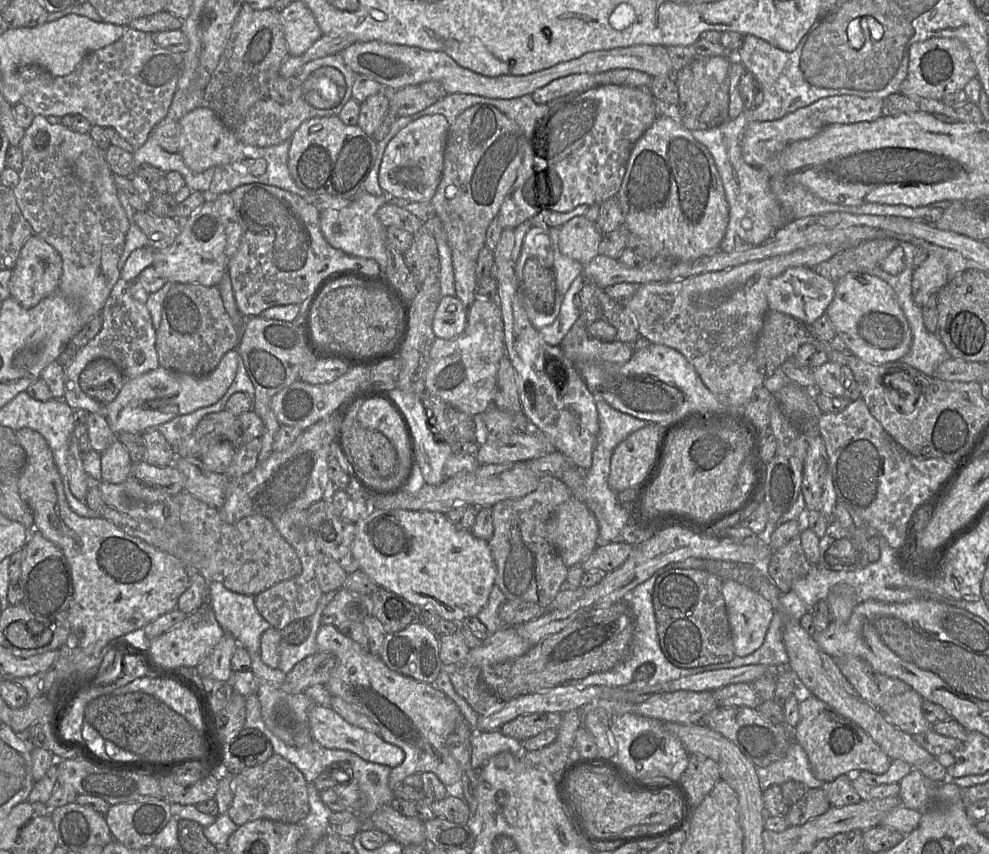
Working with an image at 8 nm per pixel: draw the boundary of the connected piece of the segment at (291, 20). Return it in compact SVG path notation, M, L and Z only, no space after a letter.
M293 1L281 11L289 55L302 56L323 33L308 6Z

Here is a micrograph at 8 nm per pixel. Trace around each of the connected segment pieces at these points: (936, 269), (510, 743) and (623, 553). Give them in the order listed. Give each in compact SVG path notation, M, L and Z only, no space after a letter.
M929 255L913 272L912 296L914 302L923 307L929 297L937 295L947 282L948 272L945 264L939 257Z
M500 730L491 732L475 732L472 736L471 764L479 771L483 765L494 755L508 751L514 756L520 757L526 751L523 741L503 735Z
M612 542L598 546L582 563L583 572L600 570L612 572L620 568L628 559L634 545L624 542Z

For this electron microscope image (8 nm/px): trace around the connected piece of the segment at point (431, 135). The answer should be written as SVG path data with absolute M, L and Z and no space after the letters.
M442 114L421 116L389 142L379 169L380 187L389 196L411 202L430 201L438 187L450 125Z

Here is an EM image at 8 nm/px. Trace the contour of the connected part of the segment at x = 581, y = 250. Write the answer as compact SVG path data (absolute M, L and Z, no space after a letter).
M586 215L577 216L566 222L559 231L559 249L562 254L580 262L583 266L590 263L598 254L603 234L595 222L588 220Z

